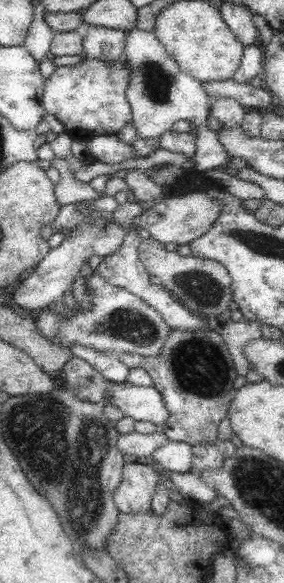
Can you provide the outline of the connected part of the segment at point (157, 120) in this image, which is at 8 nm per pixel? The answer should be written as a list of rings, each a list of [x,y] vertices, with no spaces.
[[[136,27],[127,31],[124,48],[127,73],[130,79],[127,84],[126,98],[130,106],[130,118],[135,127],[137,138],[141,140],[157,140],[161,134],[173,128],[177,121],[193,120],[198,131],[195,141],[196,154],[194,156],[195,171],[213,170],[226,160],[232,159],[226,155],[217,140],[217,132],[206,128],[206,121],[211,118],[207,108],[210,107],[201,81],[185,74],[180,70],[177,62],[167,53],[167,49],[155,36],[153,31],[140,30]]]

